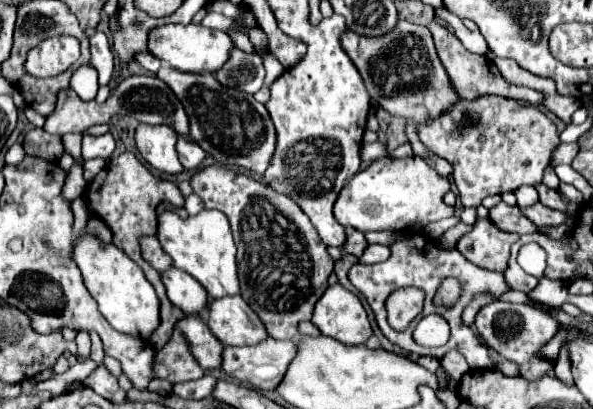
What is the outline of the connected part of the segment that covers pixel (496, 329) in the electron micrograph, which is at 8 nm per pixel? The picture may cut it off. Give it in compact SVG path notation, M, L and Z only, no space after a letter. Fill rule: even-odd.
M501 301L485 305L475 317L475 329L485 341L485 345L493 349L499 357L517 363L525 379L539 379L541 375L553 369L551 363L541 361L537 357L537 349L557 333L557 327L559 321L551 313L543 313L529 305L515 305L515 303L501 303Z

